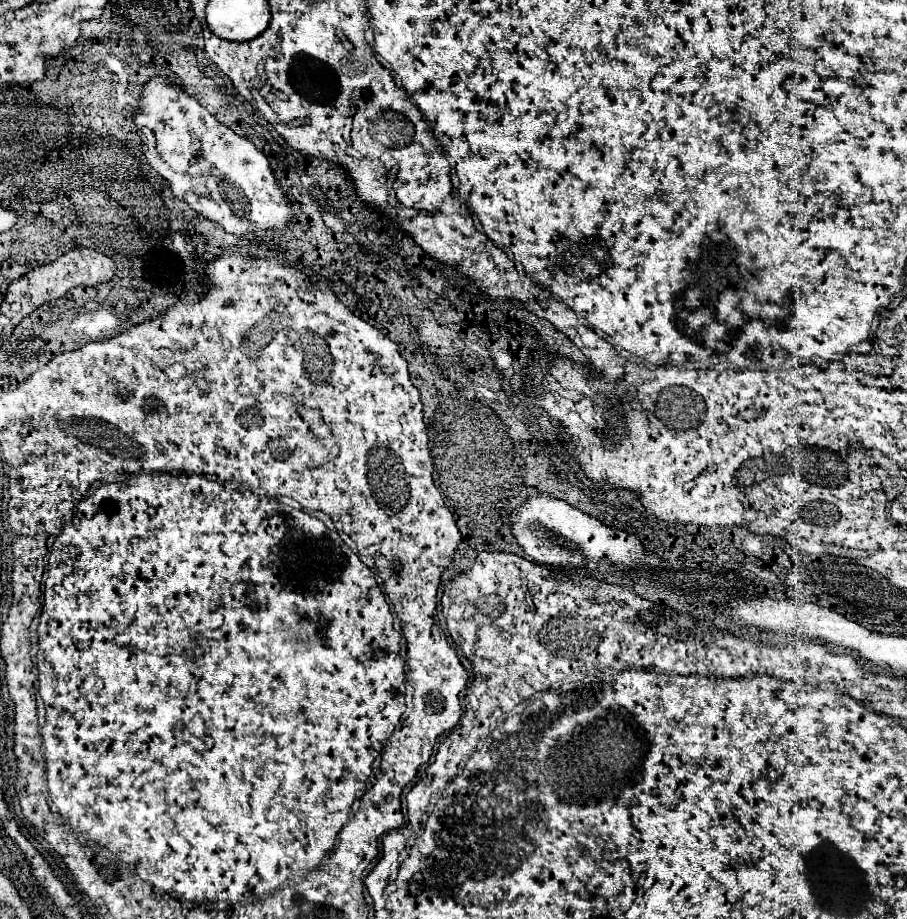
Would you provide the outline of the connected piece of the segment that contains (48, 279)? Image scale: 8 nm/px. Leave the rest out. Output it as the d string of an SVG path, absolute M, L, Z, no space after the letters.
M82 246L72 248L64 256L52 260L52 264L42 264L38 268L32 268L18 280L10 282L4 302L2 302L2 314L10 318L10 326L16 326L22 318L30 316L38 306L42 306L44 302L62 298L68 290L72 290L76 286L96 286L102 282L110 282L114 276L114 270L116 270L116 266L114 266L112 258L108 258L96 250L90 250L90 248L82 248Z

